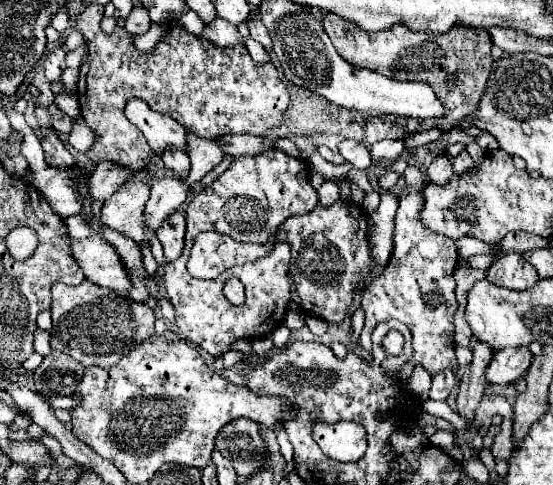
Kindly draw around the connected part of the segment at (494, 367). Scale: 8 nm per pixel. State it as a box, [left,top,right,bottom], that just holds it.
[485,347,531,385]

